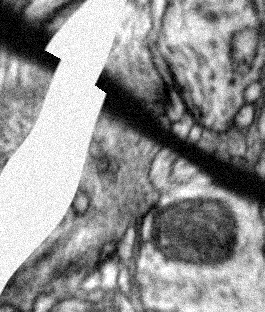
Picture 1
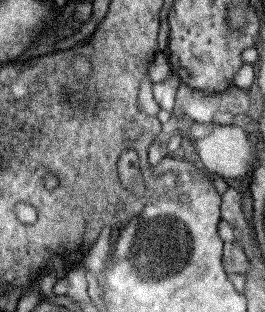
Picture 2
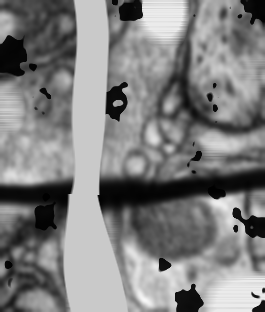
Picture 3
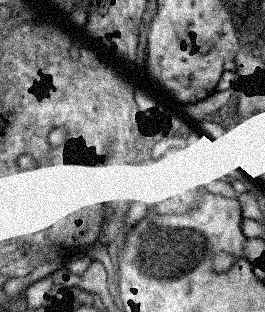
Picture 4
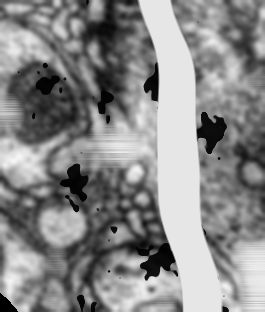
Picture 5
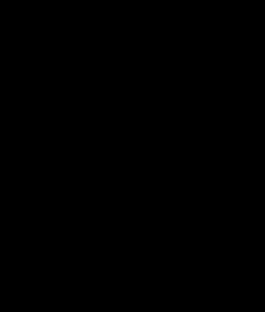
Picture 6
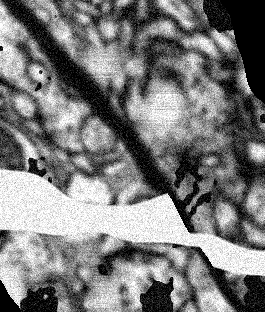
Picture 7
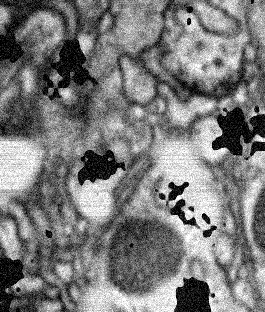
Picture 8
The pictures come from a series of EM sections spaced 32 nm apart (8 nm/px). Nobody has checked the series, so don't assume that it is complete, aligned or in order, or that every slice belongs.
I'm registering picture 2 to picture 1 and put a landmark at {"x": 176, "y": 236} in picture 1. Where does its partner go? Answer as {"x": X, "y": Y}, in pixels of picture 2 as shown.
{"x": 156, "y": 253}

